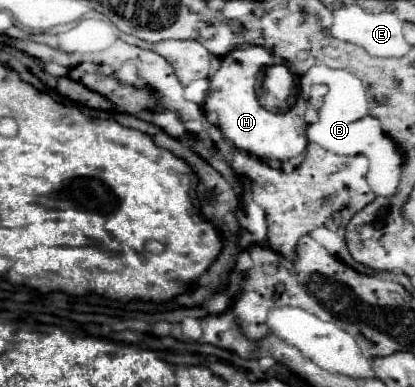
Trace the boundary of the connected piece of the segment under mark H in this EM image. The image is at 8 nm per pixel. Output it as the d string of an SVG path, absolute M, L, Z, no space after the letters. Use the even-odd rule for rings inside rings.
M249 46L245 50L229 52L221 68L209 78L211 94L205 102L207 112L215 112L219 118L219 128L223 136L233 142L239 150L261 158L261 160L289 160L299 156L307 148L307 122L305 122L305 100L297 98L293 112L267 112L255 94L255 78L261 68L273 66L273 54L263 46Z

